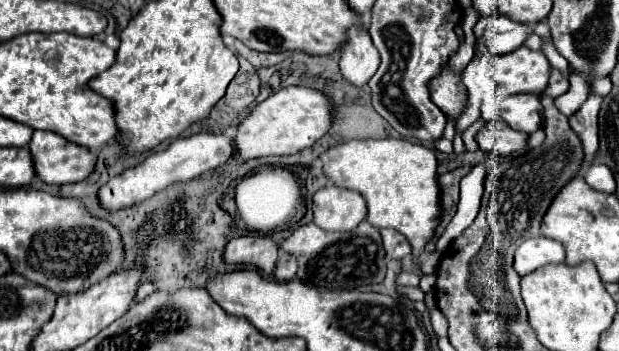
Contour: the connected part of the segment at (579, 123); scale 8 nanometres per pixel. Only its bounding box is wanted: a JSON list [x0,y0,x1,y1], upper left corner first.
[569,81,601,171]

